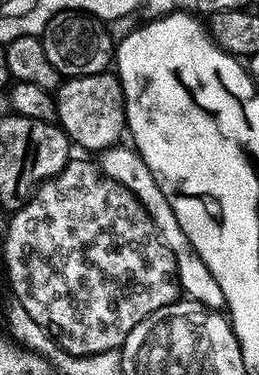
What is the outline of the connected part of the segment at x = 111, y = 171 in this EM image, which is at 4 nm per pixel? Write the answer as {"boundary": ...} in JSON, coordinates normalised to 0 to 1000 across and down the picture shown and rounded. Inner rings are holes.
{"boundary":[[[452,381],[432,395],[398,400],[378,419],[386,448],[417,472],[436,472],[440,480],[486,496],[579,571],[587,589],[602,597],[602,611],[618,619],[622,637],[641,648],[641,659],[656,659],[656,669],[672,680],[680,731],[695,747],[707,789],[722,800],[772,805],[799,824],[861,827],[869,821],[865,789],[842,765],[842,744],[826,744],[826,733],[811,733],[811,712],[795,712],[795,701],[780,701],[780,691],[749,669],[734,637],[718,637],[703,605],[687,605],[687,584],[656,552],[649,525],[610,499],[602,472],[579,456],[579,445],[564,445],[564,435],[541,421],[541,411],[521,395],[483,387],[479,381]]]}

